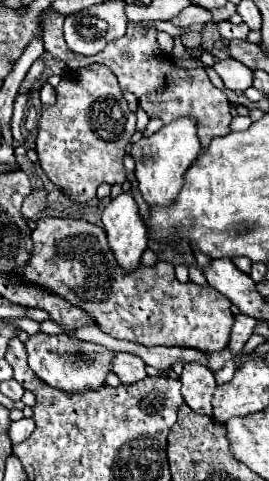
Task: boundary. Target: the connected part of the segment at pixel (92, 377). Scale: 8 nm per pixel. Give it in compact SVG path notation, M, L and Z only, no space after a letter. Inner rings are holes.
M37 333L37 335L29 337L25 347L29 353L29 367L33 369L33 373L37 377L41 377L47 385L57 387L57 389L65 389L65 391L97 389L97 387L105 385L105 375L107 375L107 371L111 371L113 355L109 349L95 345L95 343L79 341L65 333L63 335Z

